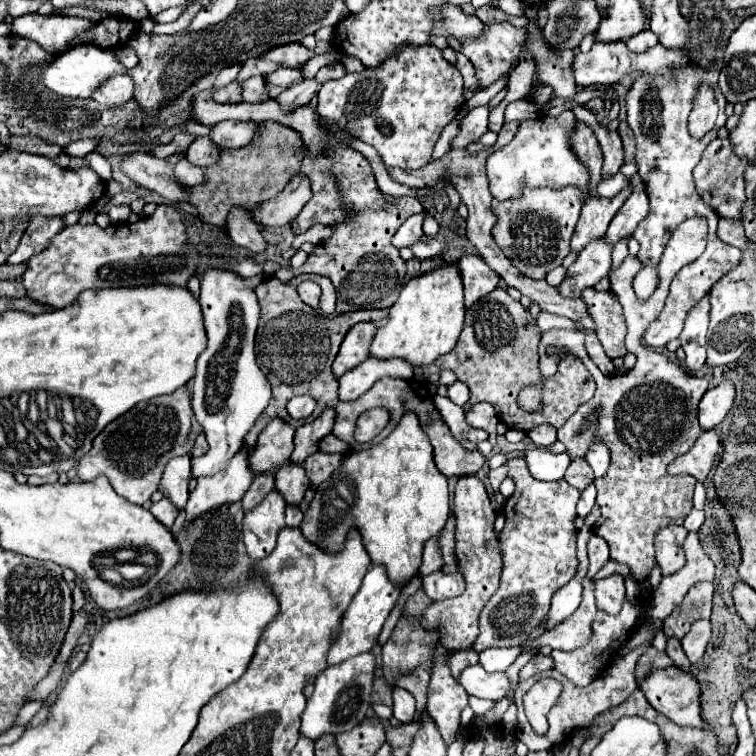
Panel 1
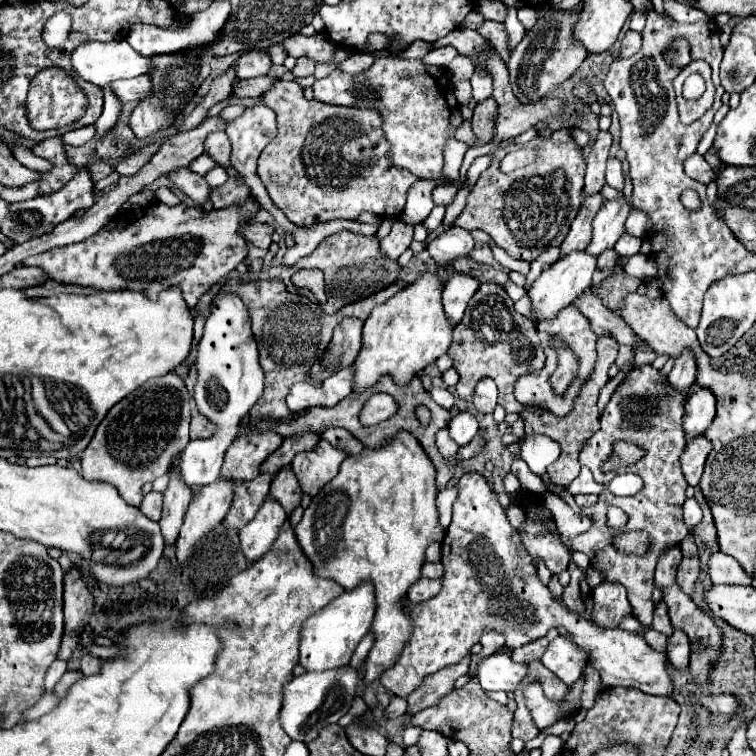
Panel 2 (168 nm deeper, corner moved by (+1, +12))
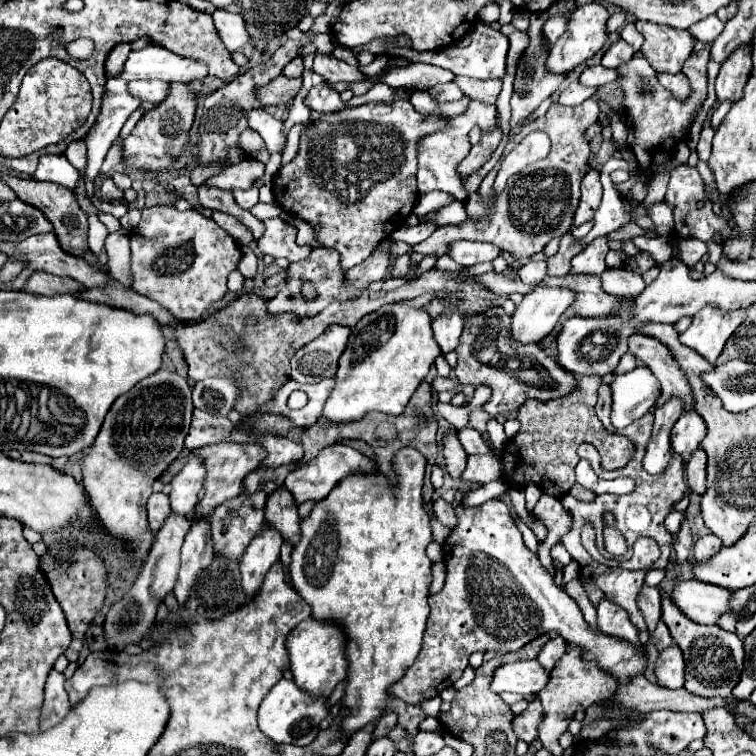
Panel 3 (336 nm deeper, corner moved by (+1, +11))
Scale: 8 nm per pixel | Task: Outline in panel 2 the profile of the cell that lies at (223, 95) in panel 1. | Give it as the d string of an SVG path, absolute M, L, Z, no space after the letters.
M261 76L261 78L251 78L251 80L241 80L237 84L237 98L261 98L265 90L269 90L279 78L271 76Z

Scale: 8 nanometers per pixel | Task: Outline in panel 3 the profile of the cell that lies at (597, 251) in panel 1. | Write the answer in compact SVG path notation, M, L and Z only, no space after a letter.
M537 285L529 291L513 313L513 339L521 343L539 343L541 337L553 331L559 317L575 301L575 291L569 287Z

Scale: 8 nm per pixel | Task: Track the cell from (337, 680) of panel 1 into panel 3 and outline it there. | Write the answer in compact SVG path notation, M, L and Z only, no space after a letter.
M281 679L273 685L273 689L269 691L269 695L263 699L259 707L259 727L261 731L265 731L265 735L269 735L269 739L277 743L309 745L309 741L317 735L317 725L321 725L321 721L331 711L327 701L329 701L327 697L315 697L305 689L297 687L295 681Z

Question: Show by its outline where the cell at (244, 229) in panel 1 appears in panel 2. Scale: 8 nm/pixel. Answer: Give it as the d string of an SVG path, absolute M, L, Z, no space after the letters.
M247 224L245 226L245 240L255 244L257 248L269 248L273 244L271 236L275 232L275 226L271 228L269 224Z

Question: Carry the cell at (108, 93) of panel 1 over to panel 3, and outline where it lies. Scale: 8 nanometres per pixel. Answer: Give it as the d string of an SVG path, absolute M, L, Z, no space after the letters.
M129 81L127 89L139 101L161 103L169 93L169 83L167 81Z

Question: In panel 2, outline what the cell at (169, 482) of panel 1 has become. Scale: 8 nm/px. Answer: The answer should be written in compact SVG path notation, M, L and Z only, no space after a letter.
M175 460L173 466L171 466L171 470L169 470L171 482L169 482L169 488L165 490L163 516L159 520L165 544L175 544L177 542L177 536L179 536L179 530L181 530L181 524L183 524L183 516L185 516L189 500L193 496L193 492L179 480L179 476L175 472L177 462L179 460Z

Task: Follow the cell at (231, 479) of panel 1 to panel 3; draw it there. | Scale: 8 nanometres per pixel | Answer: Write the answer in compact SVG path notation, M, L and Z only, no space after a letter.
M199 517L191 523L191 529L181 547L181 571L175 583L175 597L179 603L189 599L189 591L197 575L213 559L213 541L211 541L211 523L209 517Z

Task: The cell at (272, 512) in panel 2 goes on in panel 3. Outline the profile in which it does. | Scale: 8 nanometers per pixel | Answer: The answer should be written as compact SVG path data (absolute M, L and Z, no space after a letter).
M265 523L263 529L253 537L249 547L245 549L239 569L241 569L241 581L247 597L251 597L261 587L269 567L275 561L279 561L281 543L283 543L281 533L269 523Z

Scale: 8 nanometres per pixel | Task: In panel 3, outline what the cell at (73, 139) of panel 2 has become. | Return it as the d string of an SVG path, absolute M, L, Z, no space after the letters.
M83 139L71 141L69 147L67 147L67 151L65 151L67 159L71 161L71 165L75 165L81 171L81 175L85 171L85 153L87 153L87 149L85 149L85 141Z

